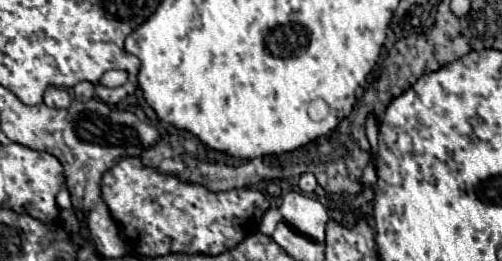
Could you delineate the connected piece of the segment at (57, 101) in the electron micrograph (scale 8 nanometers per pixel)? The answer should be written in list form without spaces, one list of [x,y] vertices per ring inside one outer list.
[[[49,88],[49,90],[45,92],[45,104],[47,104],[47,106],[53,106],[53,108],[63,110],[63,108],[69,108],[71,102],[73,102],[73,100],[71,100],[69,92],[63,90],[63,88]]]

